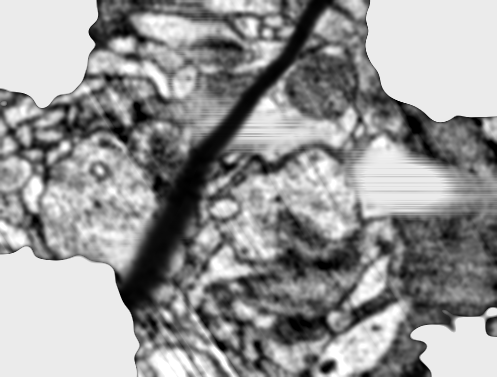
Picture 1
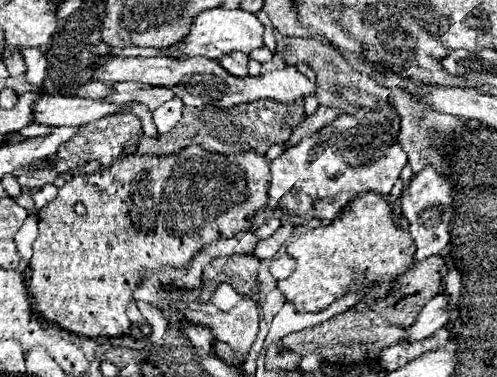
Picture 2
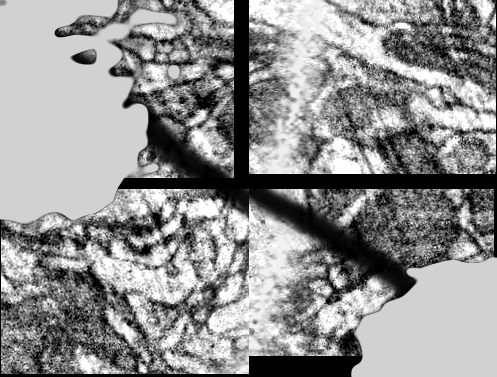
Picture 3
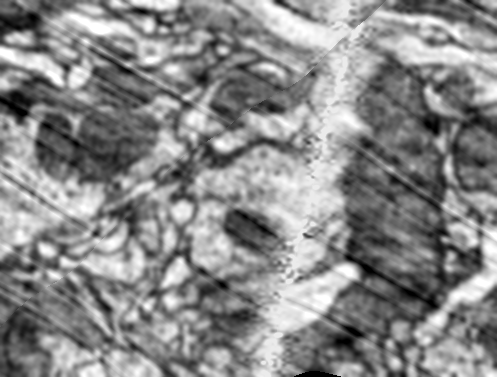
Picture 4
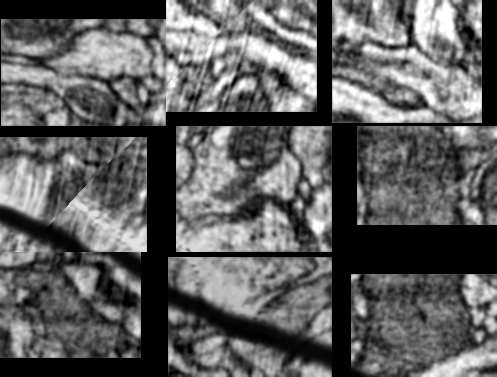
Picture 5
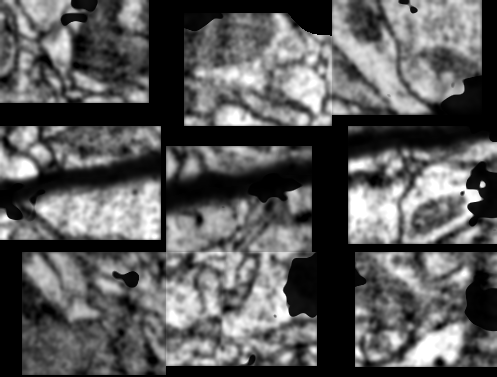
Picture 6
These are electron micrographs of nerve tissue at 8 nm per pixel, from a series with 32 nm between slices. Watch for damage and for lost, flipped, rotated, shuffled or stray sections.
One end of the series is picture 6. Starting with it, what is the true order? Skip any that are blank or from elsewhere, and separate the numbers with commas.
6, 3, 4, 1, 2, 5

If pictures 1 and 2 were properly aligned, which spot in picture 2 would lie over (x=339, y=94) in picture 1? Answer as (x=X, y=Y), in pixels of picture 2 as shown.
(x=384, y=136)

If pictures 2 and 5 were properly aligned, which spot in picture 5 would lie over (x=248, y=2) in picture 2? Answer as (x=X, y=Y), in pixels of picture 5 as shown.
(x=140, y=24)

